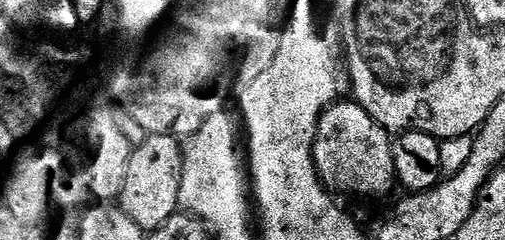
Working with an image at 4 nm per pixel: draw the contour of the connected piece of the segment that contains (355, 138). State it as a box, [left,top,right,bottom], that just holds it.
[314,102,396,200]

